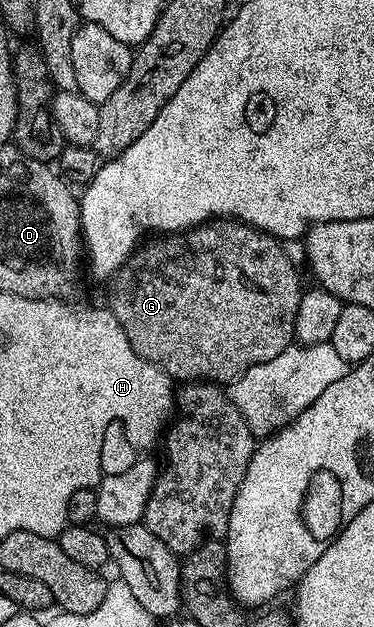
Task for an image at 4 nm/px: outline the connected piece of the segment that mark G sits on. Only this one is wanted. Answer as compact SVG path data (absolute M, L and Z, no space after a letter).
M211 221L203 223L200 227L192 227L188 231L166 233L161 237L154 237L143 242L125 265L112 276L112 282L109 284L111 287L108 309L116 317L116 321L120 321L132 349L136 349L140 357L144 357L149 363L159 367L172 380L205 381L226 385L242 378L246 371L255 370L262 362L272 360L278 353L282 353L287 346L295 342L294 322L304 290L304 284L298 280L298 271L296 264L287 257L285 246L273 235L267 235L265 231L257 231L255 227L249 227L247 223Z

